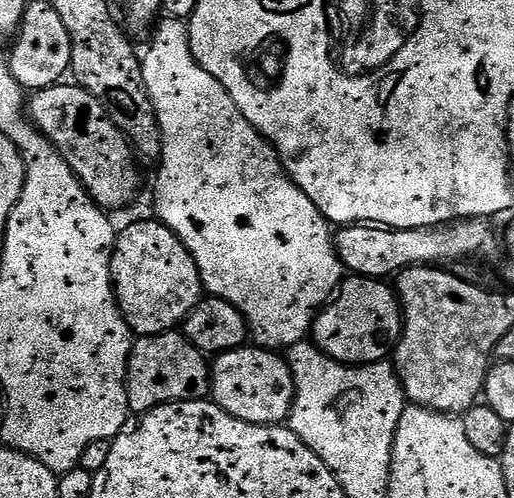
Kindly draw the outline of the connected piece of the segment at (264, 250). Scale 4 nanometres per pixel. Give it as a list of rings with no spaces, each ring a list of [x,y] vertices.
[[[162,17],[154,25],[149,40],[149,51],[144,51],[141,67],[143,68],[143,80],[147,84],[147,92],[151,96],[151,100],[155,104],[155,112],[161,129],[161,156],[159,159],[161,171],[157,174],[157,187],[153,190],[153,206],[157,209],[156,221],[171,228],[171,232],[175,232],[175,236],[179,236],[182,244],[189,249],[199,268],[202,287],[212,297],[227,300],[232,306],[239,308],[239,312],[249,325],[252,341],[258,347],[281,348],[277,346],[282,346],[282,348],[288,348],[297,342],[306,341],[310,337],[318,310],[336,295],[347,274],[341,257],[337,254],[337,244],[331,224],[321,215],[319,208],[315,208],[311,196],[307,196],[307,192],[300,190],[292,178],[285,173],[285,167],[281,165],[281,159],[277,157],[276,150],[245,119],[243,112],[239,112],[239,108],[235,108],[235,100],[231,100],[231,96],[225,91],[223,84],[219,84],[219,80],[215,80],[215,76],[211,76],[211,72],[207,72],[207,68],[203,68],[195,60],[189,43],[188,21],[184,18]]]

